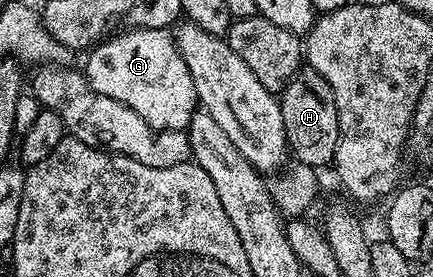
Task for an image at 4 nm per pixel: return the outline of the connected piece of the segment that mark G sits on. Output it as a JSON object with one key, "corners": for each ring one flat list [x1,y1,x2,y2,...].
{"corners":[[128,28,125,31,125,34,113,33,107,40,87,51,88,63,82,66,84,77,88,79,94,92,110,96,110,100,118,100,134,108,134,112,138,112,138,116,142,116,142,120,146,120,146,124,150,124,154,129,187,131,190,120,198,112,196,89,190,70,186,68,186,62,178,52,173,35,168,30]]}

